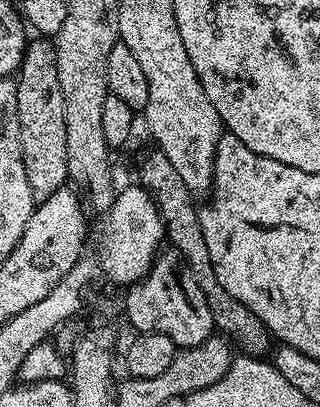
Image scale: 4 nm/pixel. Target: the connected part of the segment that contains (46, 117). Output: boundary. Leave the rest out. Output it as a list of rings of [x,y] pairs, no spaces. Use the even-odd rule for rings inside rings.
[[[34,37],[27,42],[22,65],[16,72],[16,101],[20,121],[20,149],[24,157],[24,169],[28,173],[28,185],[32,185],[35,204],[48,201],[56,189],[68,183],[68,133],[64,133],[64,93],[60,93],[60,73],[56,69],[56,49],[46,37]]]

